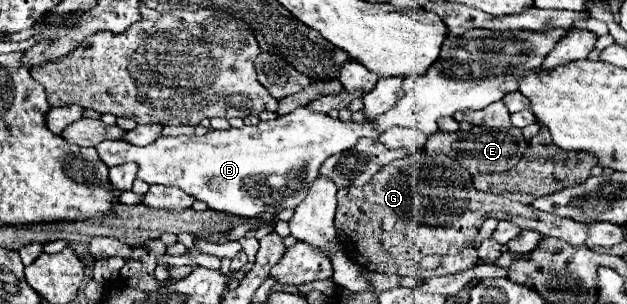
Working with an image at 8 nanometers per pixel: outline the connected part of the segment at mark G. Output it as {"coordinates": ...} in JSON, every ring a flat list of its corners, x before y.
{"coordinates":[[410,156,394,160,364,186,338,190,336,232,350,260,366,270,416,276,418,264,426,256,438,256,442,262,436,276,466,270,477,262,477,250,472,246,482,222,490,216,512,220,520,228,536,230,544,236,566,240,568,244,584,244,586,224,538,212,532,206,512,202,506,196,480,192,472,184,472,176,450,156]]}

